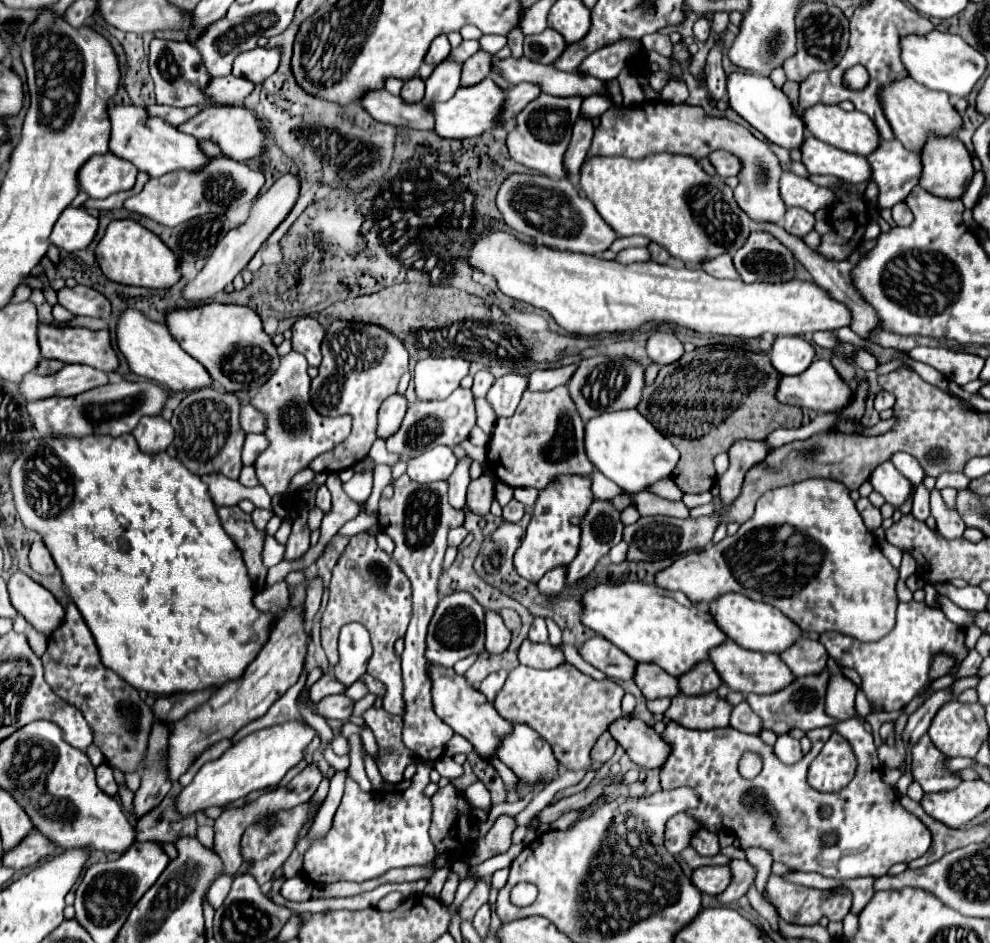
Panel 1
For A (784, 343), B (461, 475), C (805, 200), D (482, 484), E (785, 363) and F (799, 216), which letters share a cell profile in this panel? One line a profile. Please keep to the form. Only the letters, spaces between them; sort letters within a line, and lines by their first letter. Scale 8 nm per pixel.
A E
B
C
D
F

